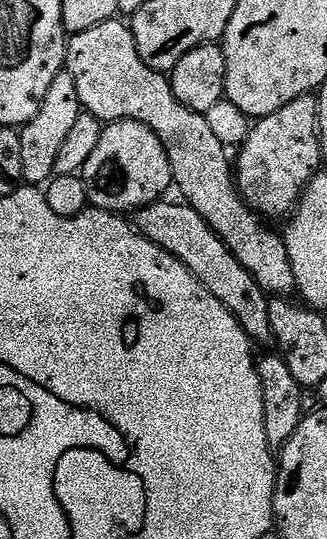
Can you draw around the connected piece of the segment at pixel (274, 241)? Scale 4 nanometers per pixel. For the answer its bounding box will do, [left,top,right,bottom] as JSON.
[65,18,296,297]

